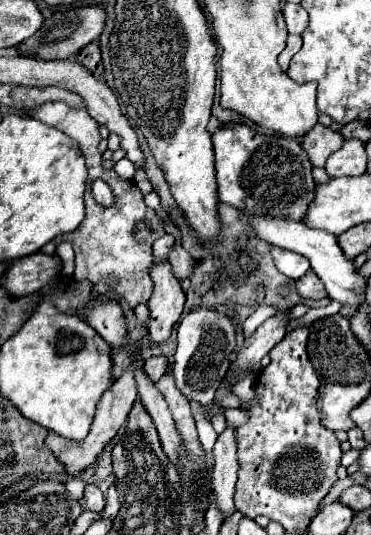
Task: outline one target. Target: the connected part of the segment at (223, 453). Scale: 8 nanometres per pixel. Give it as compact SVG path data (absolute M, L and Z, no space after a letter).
M226 427L214 445L214 469L212 469L212 493L214 501L230 517L234 513L234 485L238 473L238 439L236 429Z

